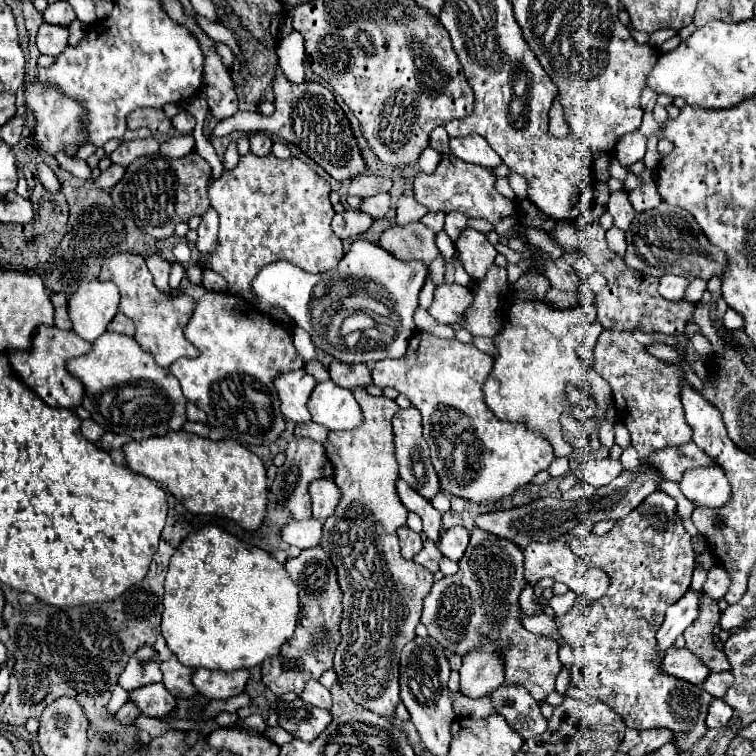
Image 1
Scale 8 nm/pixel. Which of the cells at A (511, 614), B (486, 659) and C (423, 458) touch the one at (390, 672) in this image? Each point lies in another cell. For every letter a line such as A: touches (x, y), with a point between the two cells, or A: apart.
A: touches (423, 600)
B: apart
C: touches (394, 443)

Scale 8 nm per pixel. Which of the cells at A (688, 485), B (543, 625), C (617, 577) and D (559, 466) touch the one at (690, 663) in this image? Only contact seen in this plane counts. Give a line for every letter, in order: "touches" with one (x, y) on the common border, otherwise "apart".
A: apart
B: apart
C: touches (675, 677)
D: apart

